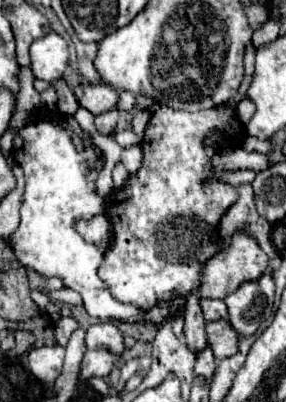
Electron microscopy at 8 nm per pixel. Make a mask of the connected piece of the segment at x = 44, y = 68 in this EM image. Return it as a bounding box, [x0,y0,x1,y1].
[30,32,68,82]

